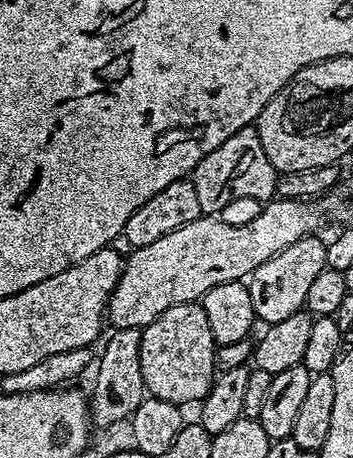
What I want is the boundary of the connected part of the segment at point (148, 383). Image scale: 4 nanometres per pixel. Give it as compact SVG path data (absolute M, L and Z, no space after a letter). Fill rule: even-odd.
M201 303L177 304L160 318L156 318L150 325L142 329L140 338L140 372L144 374L144 386L147 393L161 400L171 400L173 404L187 406L193 402L200 402L210 393L216 375L216 345L212 326L208 326L208 314L204 314Z

